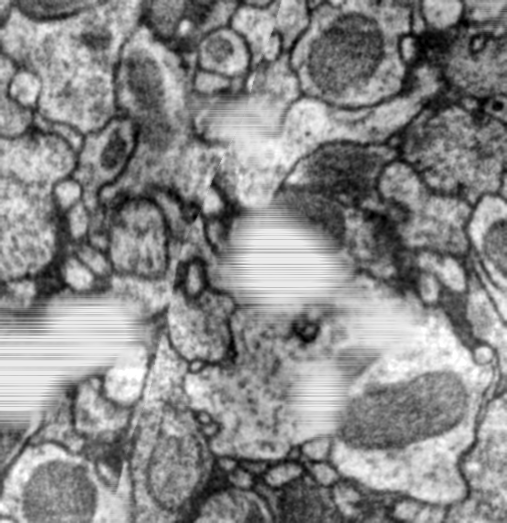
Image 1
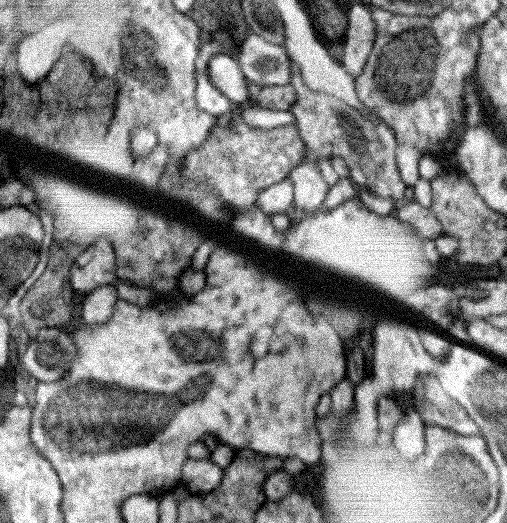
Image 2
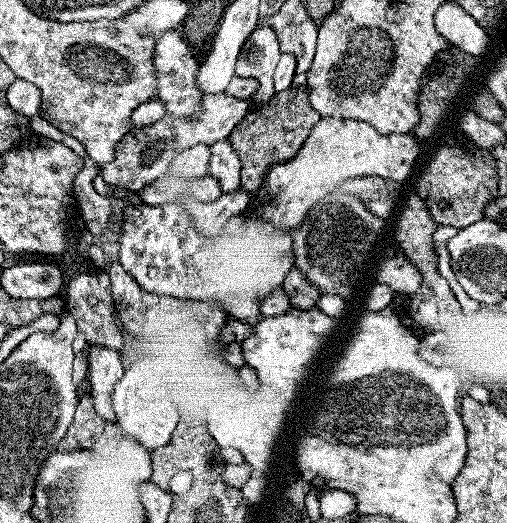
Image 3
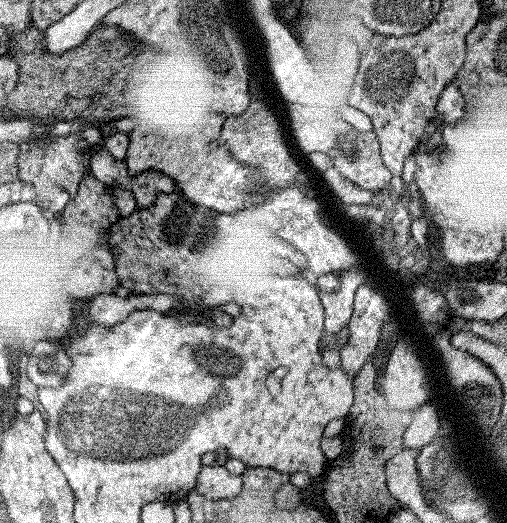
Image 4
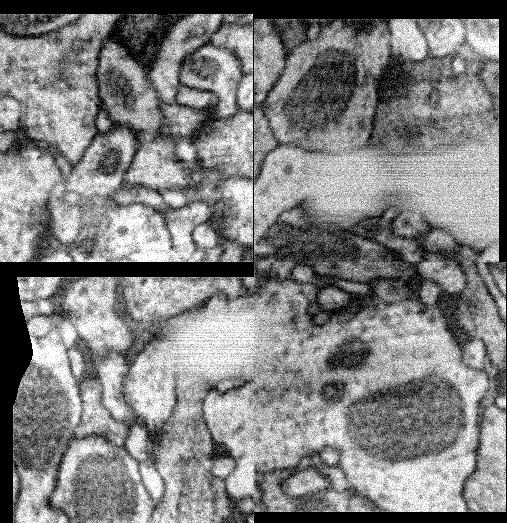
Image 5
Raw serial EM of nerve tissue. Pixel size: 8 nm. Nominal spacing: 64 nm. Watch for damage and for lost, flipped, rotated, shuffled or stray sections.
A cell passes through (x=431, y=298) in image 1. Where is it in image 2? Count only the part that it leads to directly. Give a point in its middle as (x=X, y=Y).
(x=98, y=305)

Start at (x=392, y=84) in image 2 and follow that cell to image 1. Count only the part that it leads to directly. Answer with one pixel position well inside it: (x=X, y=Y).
(x=76, y=56)

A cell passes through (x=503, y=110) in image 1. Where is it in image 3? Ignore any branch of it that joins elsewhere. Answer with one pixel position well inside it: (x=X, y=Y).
(x=482, y=134)

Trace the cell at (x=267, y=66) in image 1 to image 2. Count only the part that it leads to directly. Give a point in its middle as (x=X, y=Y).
(x=244, y=159)

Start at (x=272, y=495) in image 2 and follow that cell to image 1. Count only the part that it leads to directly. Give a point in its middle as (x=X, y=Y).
(x=242, y=479)

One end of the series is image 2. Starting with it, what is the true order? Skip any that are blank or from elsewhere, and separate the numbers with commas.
2, 4, 3, 5, 1

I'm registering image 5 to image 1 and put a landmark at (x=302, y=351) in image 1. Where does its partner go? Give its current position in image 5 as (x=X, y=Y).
(x=310, y=340)

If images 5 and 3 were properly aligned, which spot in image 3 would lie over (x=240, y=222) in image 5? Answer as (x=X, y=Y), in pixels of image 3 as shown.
(x=275, y=207)

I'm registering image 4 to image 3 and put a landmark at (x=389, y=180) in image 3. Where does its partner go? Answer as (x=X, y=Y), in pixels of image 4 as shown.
(x=143, y=168)

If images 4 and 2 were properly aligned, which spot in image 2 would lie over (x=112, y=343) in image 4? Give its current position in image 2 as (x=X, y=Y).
(x=100, y=330)

